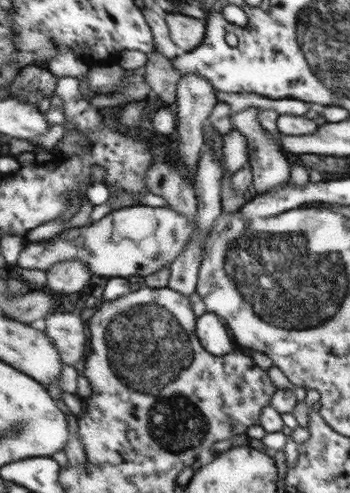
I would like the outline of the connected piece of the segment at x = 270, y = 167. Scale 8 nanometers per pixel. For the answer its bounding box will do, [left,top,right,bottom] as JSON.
[232,107,291,194]

